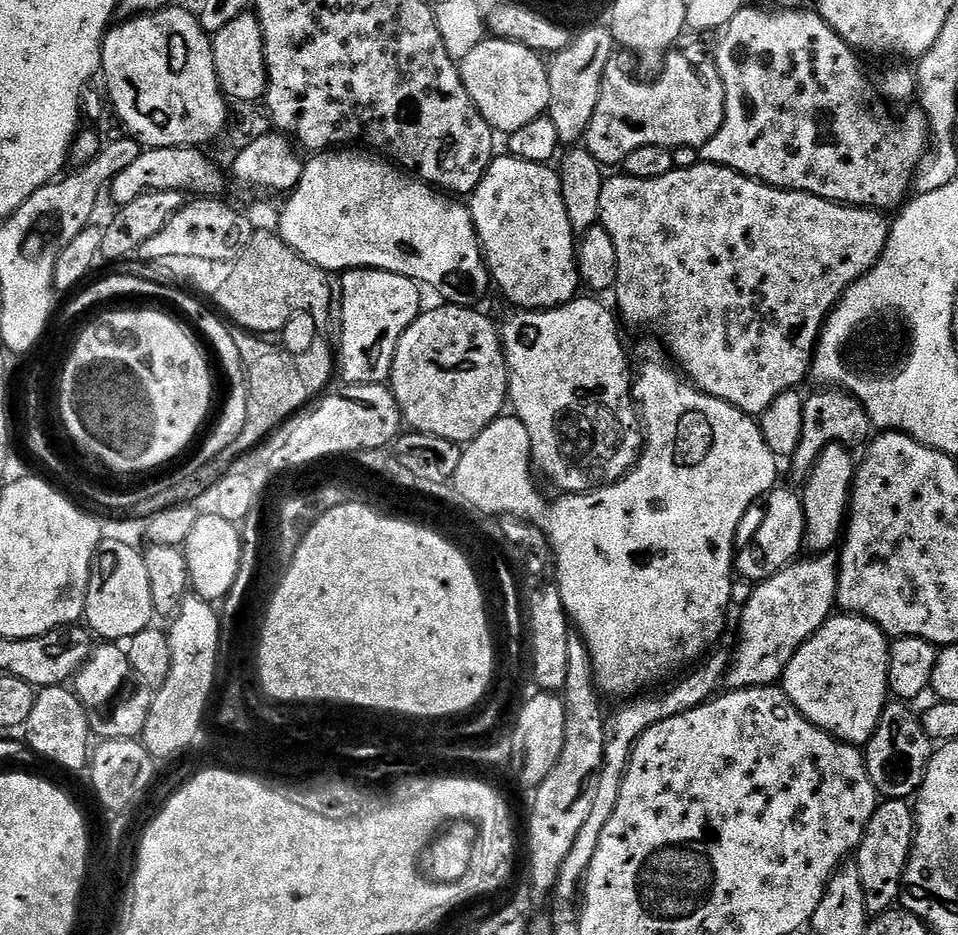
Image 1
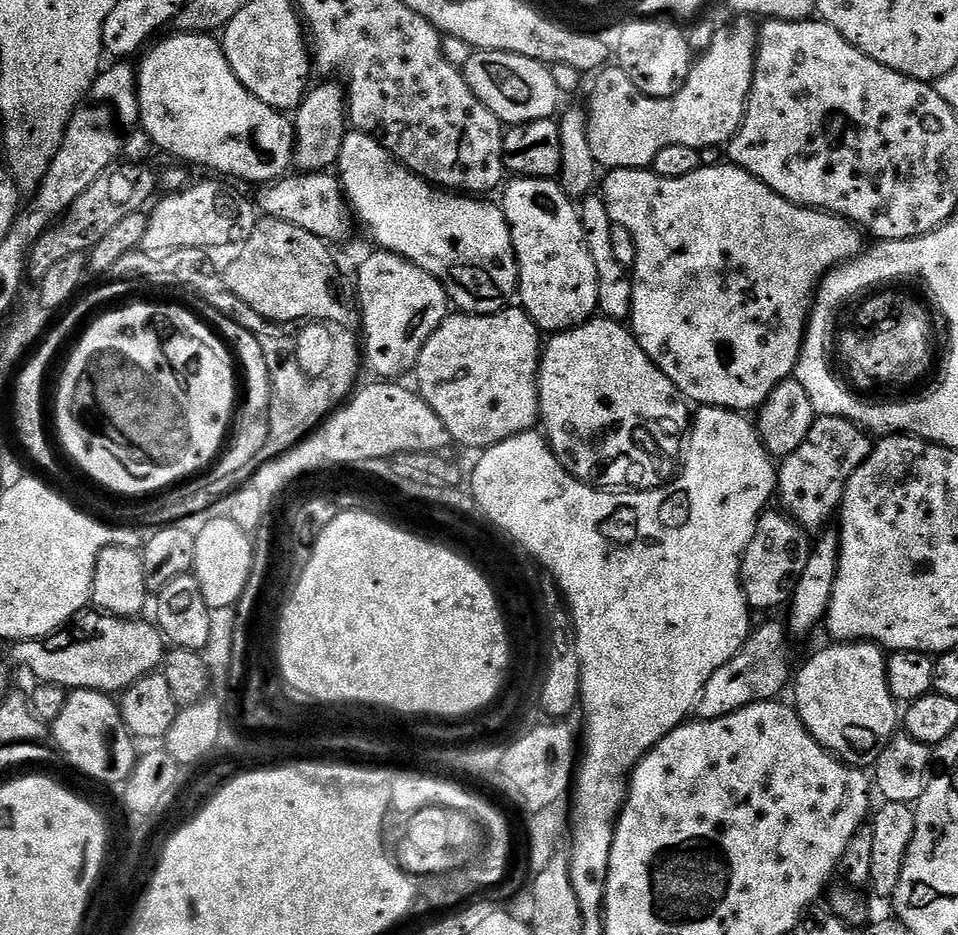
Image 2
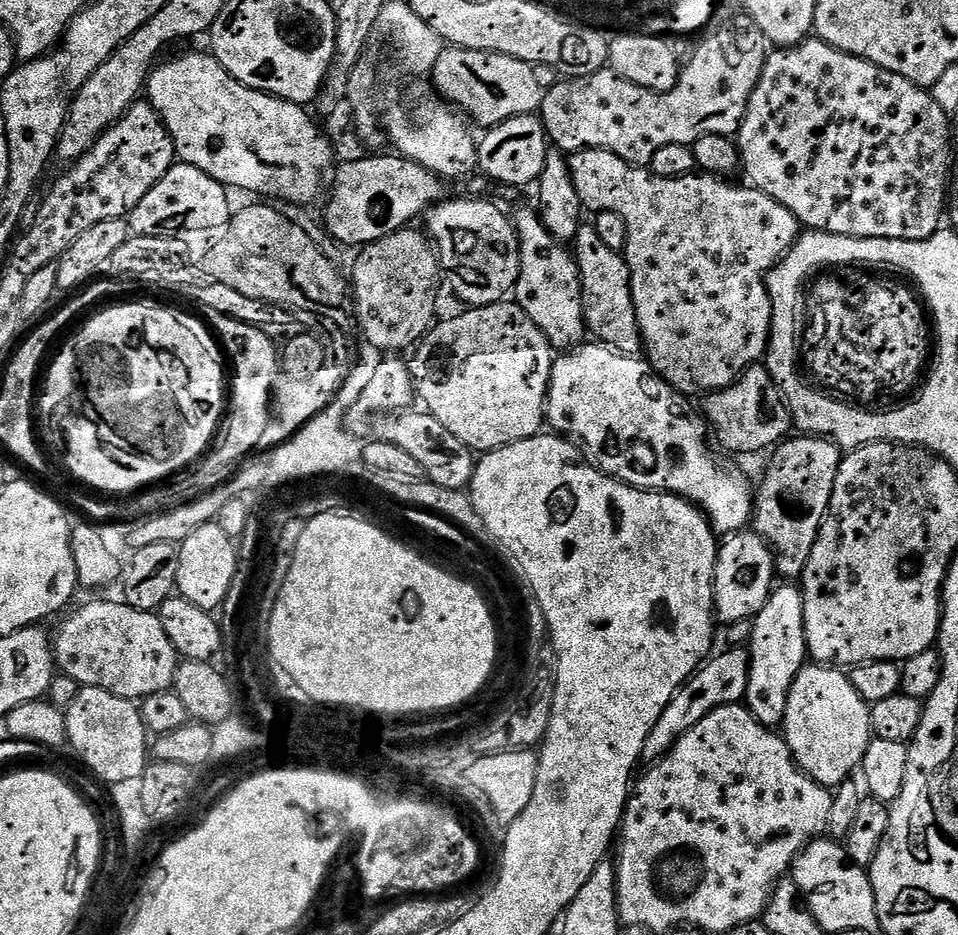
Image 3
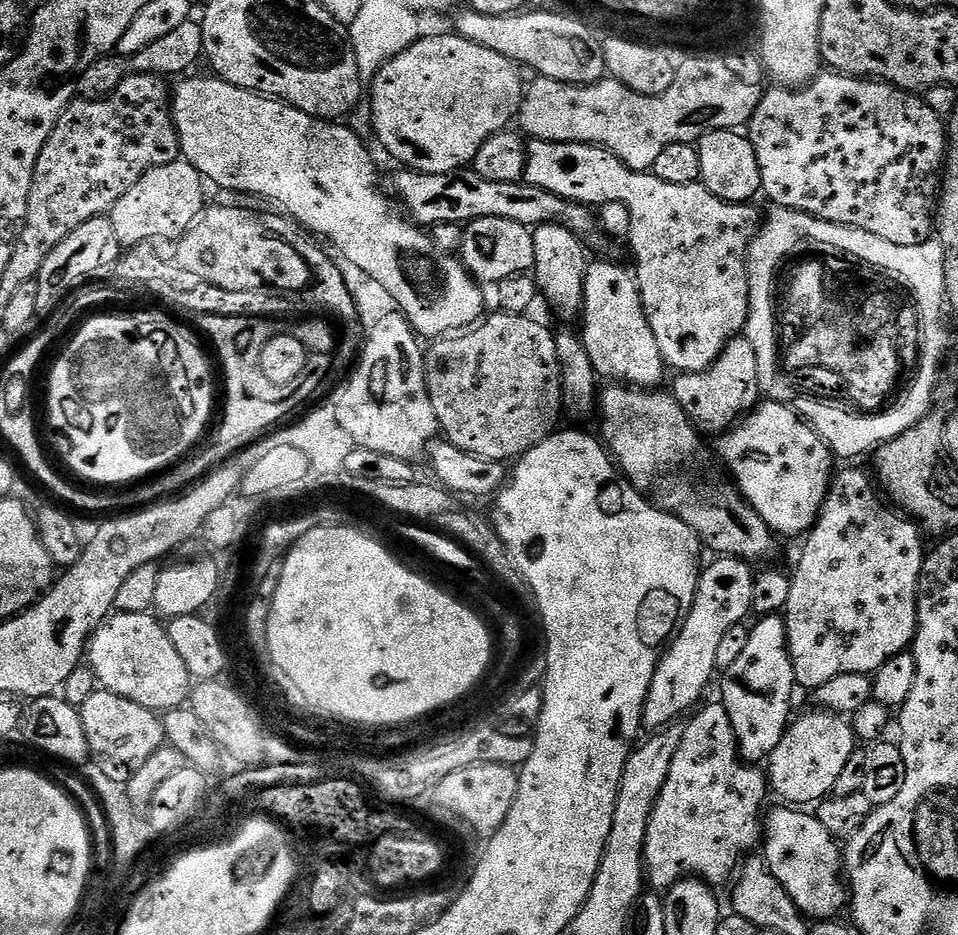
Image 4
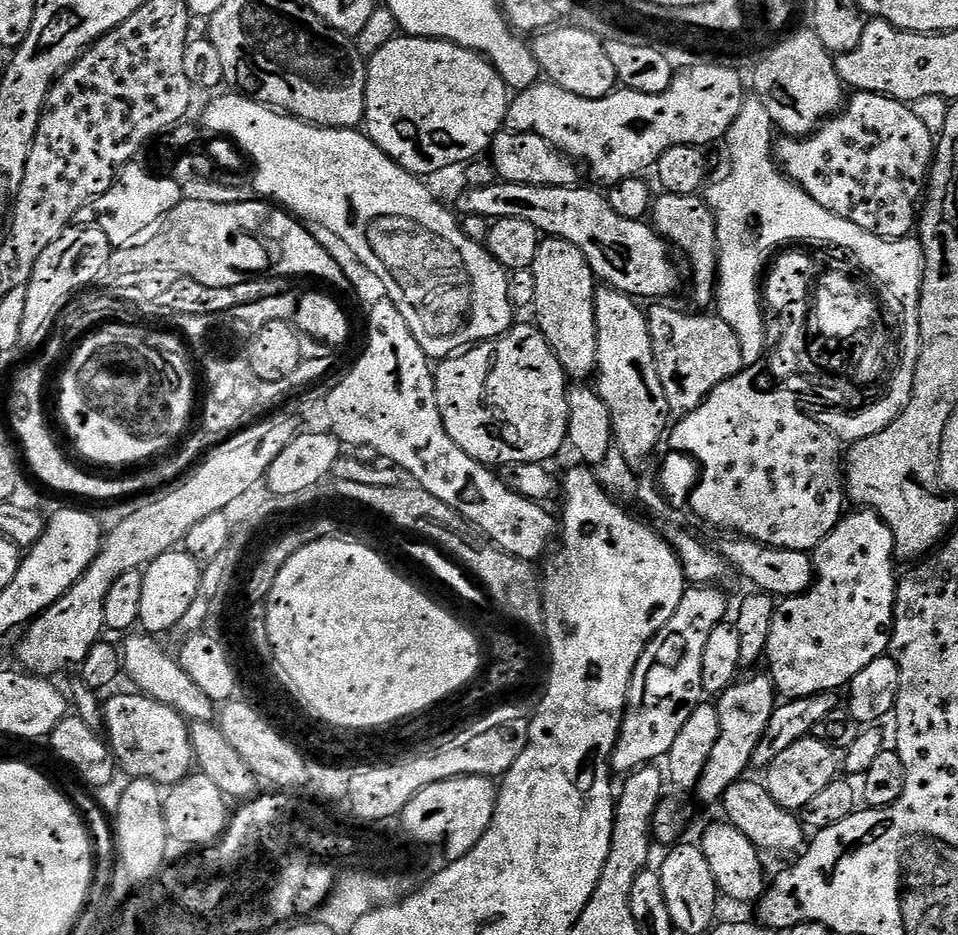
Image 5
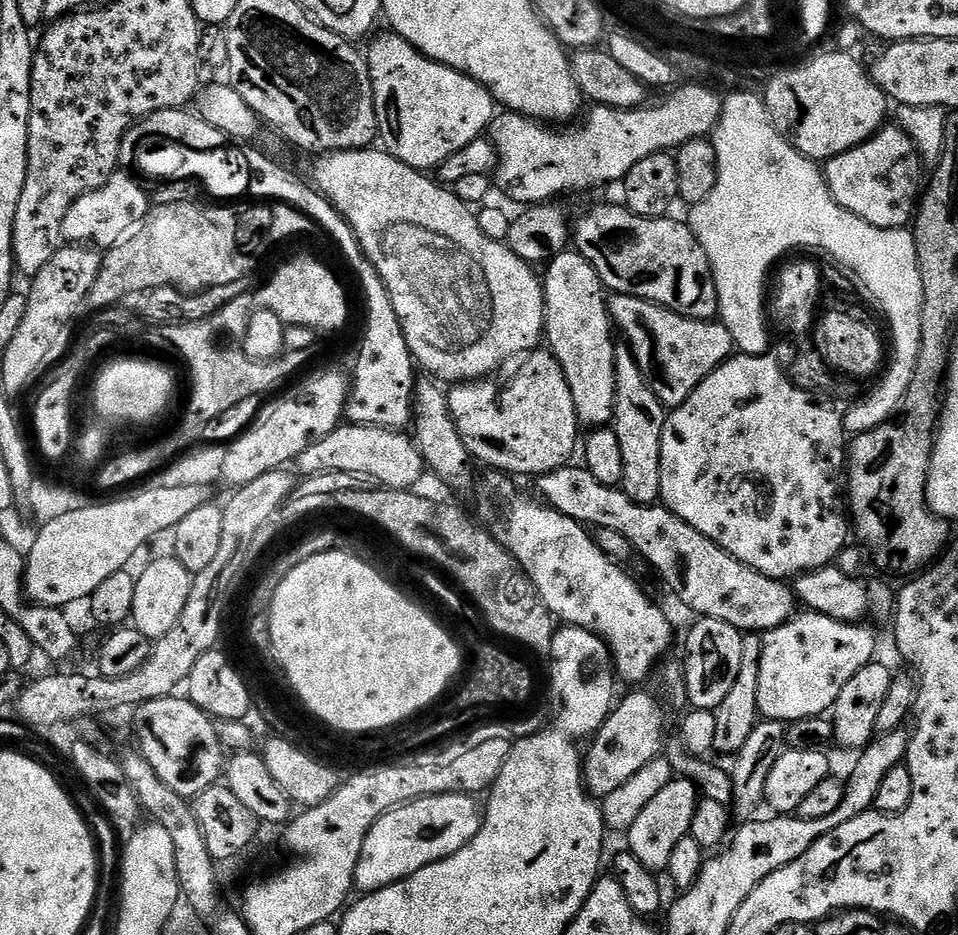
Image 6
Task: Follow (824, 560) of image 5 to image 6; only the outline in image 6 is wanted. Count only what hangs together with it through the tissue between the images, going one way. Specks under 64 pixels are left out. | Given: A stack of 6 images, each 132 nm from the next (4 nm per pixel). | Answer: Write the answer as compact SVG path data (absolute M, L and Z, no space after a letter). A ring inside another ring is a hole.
M801 611L786 624L782 624L763 633L762 658L758 670L758 710L765 721L793 722L812 717L823 717L835 704L842 686L858 674L867 664L873 663L876 652L876 640L860 628L859 623L847 620L835 620L823 616L820 612Z

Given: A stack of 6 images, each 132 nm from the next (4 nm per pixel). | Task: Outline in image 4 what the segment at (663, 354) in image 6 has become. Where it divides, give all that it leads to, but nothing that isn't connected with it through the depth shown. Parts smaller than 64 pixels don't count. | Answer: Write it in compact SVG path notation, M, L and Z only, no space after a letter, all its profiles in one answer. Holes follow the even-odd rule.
M744 334L735 336L722 350L719 358L704 372L680 374L675 379L670 385L672 395L678 406L682 406L688 419L704 434L727 432L741 416L756 407L762 396L762 386L758 382L758 358L754 358L754 346L750 346L748 337Z

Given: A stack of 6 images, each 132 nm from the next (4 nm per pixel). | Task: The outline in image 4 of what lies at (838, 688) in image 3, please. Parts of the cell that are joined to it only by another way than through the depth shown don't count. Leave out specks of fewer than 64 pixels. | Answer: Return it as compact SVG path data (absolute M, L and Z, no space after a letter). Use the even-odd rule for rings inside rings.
M831 710L815 711L805 716L797 715L789 723L782 742L774 746L774 754L770 754L766 761L766 777L771 791L776 791L784 799L781 801L792 806L815 806L833 795L837 791L836 783L847 770L852 751L858 745L858 737L843 715Z

